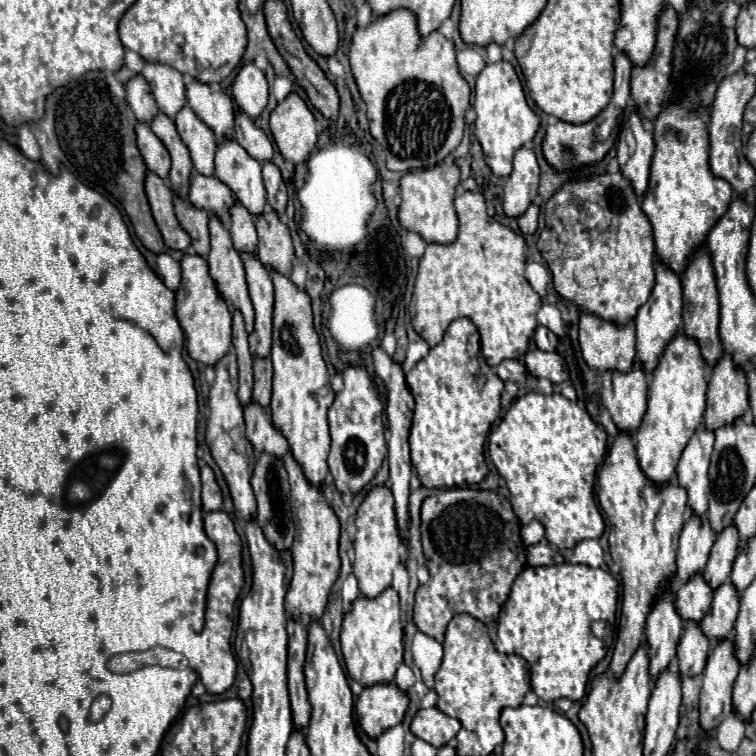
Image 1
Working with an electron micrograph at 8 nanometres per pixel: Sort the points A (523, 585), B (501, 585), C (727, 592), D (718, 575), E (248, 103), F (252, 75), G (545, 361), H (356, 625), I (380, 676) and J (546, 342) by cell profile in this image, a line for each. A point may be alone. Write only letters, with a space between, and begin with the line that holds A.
A
B
C
D
E F
G
H I
J

